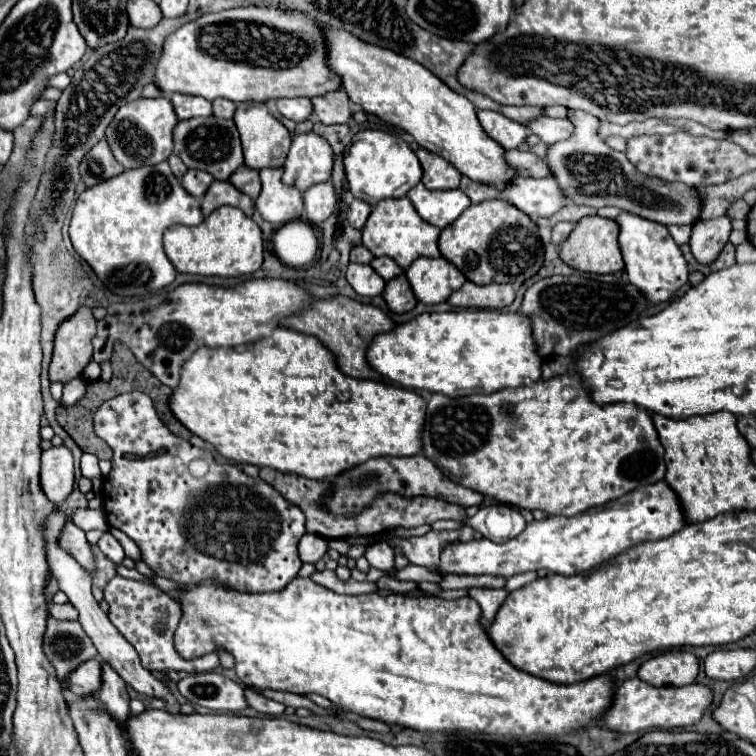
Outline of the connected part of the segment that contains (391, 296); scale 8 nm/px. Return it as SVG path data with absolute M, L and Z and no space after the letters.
M398 275L390 279L384 287L384 299L394 313L408 313L410 309L416 307L416 295L412 293L412 287L408 285L406 275Z

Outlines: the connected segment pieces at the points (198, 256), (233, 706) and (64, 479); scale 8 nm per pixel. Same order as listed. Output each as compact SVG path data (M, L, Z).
M220 207L200 225L172 225L164 231L164 251L178 273L202 277L242 277L262 265L262 231L236 207Z
M196 673L178 681L178 691L192 703L212 711L242 711L248 707L244 687L220 673Z
M64 445L42 451L40 483L42 483L46 497L54 505L60 505L72 491L74 463L72 463L72 453Z

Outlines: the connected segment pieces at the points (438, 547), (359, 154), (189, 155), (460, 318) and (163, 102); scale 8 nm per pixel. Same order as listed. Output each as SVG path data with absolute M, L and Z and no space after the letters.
M428 531L422 537L406 537L406 539L390 539L392 547L400 547L410 563L437 569L440 563L440 553L446 545L458 541L458 531Z
M364 129L354 135L352 145L344 151L344 173L350 193L372 207L382 199L404 197L408 189L418 185L422 179L420 161L408 143L396 135L376 129Z
M196 117L196 119L180 121L174 129L174 153L184 161L188 169L208 171L214 179L220 181L226 181L244 163L240 137L232 119Z
M460 309L460 311L448 311L448 313L422 313L420 317L398 325L390 333L380 333L374 337L372 345L368 347L368 361L372 369L378 369L382 377L390 379L392 383L398 383L408 389L420 389L420 391L430 391L430 393L442 393L448 397L464 397L464 395L474 395L474 393L494 393L504 387L520 387L534 383L542 377L542 357L536 353L536 341L532 341L532 325L528 325L528 317L522 313L504 313L504 311L478 311L478 309Z
M140 97L132 103L126 103L118 109L112 123L106 127L106 141L112 149L112 155L124 169L138 169L144 165L158 165L166 161L172 153L172 129L178 123L172 103L166 97L146 99Z

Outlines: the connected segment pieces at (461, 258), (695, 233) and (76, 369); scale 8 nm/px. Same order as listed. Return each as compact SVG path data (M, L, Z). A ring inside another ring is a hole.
M492 199L470 205L448 229L442 229L438 247L444 259L456 265L464 277L476 285L518 283L536 275L542 267L544 251L536 223L514 205Z
M716 217L712 221L696 221L692 227L690 247L700 263L712 263L722 247L728 243L732 221L728 217Z
M82 307L78 309L76 315L72 315L70 319L66 319L60 329L56 331L56 339L54 339L54 355L52 355L52 363L50 363L50 381L52 383L70 383L72 379L80 377L82 371L86 369L86 365L92 359L92 337L96 335L96 319L92 317L92 309Z

